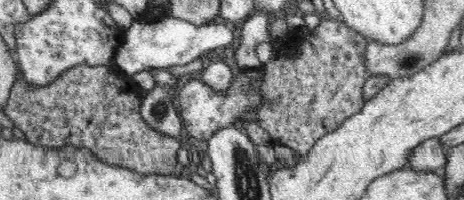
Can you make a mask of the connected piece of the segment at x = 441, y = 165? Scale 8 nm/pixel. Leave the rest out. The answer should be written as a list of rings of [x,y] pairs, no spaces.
[[[433,138],[433,140],[425,140],[421,146],[417,146],[413,152],[411,152],[411,168],[413,172],[419,172],[419,174],[429,174],[429,172],[435,172],[437,176],[443,174],[445,166],[447,166],[447,154],[445,150],[441,148],[439,144],[441,138]]]

